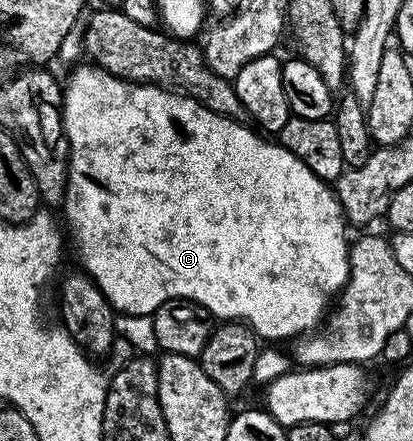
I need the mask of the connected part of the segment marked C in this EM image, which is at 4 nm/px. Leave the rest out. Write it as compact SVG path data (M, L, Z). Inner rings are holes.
M96 64L88 65L79 67L70 76L69 83L66 81L63 86L61 119L69 138L69 187L65 190L63 213L77 241L80 269L92 278L116 313L153 315L165 302L186 298L207 307L214 319L248 324L258 339L270 338L268 341L273 344L279 343L277 341L280 338L293 340L306 332L316 331L330 313L335 299L345 289L345 282L349 278L351 238L345 235L345 216L341 213L341 205L330 183L315 176L315 172L311 172L303 160L287 152L287 148L276 141L261 142L262 135L256 129L248 130L248 125L216 114L188 94L156 84L118 78Z

